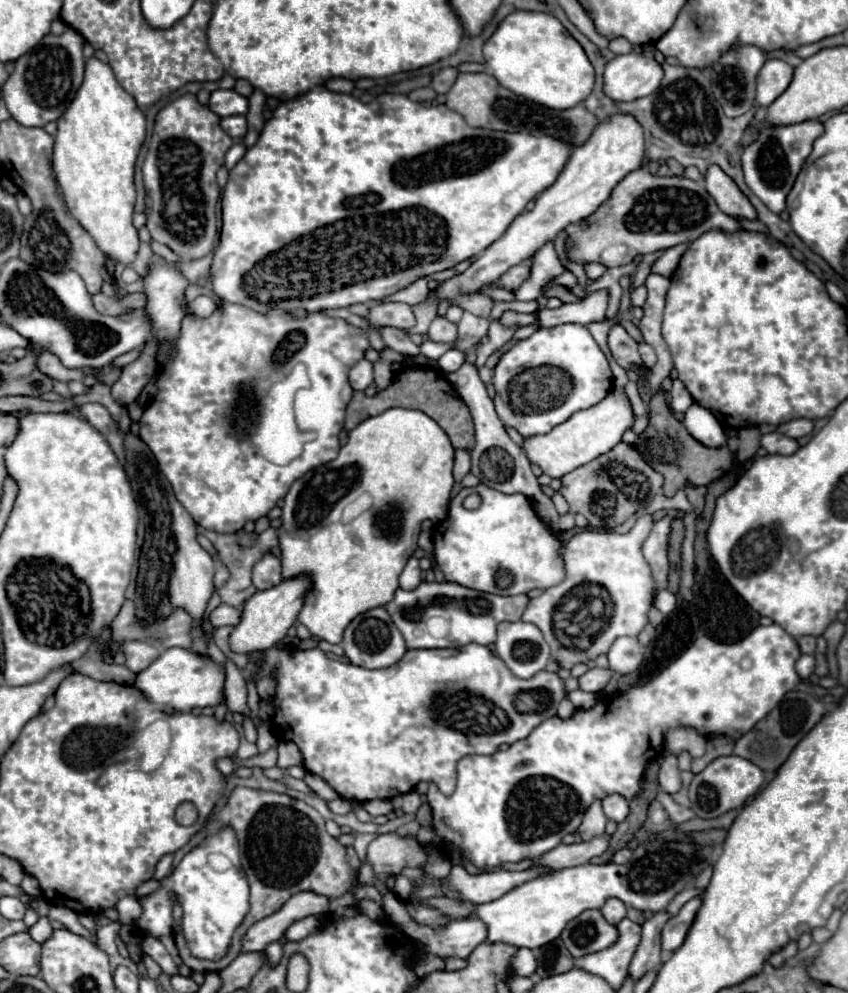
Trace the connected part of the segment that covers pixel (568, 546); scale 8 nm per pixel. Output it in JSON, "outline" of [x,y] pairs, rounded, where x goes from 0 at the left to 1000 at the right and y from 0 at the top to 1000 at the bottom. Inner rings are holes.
{"outline":[[[761,517],[754,521],[749,531],[739,539],[728,539],[721,535],[685,535],[676,539],[666,547],[666,575],[669,581],[654,591],[647,591],[640,595],[640,599],[626,603],[624,611],[617,617],[617,625],[633,629],[640,635],[643,646],[647,646],[650,662],[666,674],[673,674],[680,668],[699,666],[704,660],[716,658],[721,648],[728,641],[735,639],[754,639],[754,635],[763,629],[763,615],[770,607],[770,583],[765,581],[765,569],[761,569],[761,563],[756,561],[756,545],[765,539],[765,533],[770,531],[770,519]],[[685,587],[704,587],[716,593],[721,605],[723,605],[723,617],[718,621],[716,631],[711,631],[711,646],[697,646],[692,654],[669,654],[662,650],[652,637],[652,615],[662,607],[662,603],[680,589]]]}

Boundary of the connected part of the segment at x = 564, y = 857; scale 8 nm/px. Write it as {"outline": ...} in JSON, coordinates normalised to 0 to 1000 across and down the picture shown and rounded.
{"outline":[[[711,839],[706,843],[699,843],[697,847],[685,847],[685,849],[676,849],[676,851],[662,849],[652,857],[636,863],[631,871],[640,871],[647,875],[666,875],[666,873],[688,871],[688,869],[695,869],[697,863],[711,861],[718,853],[718,847],[721,847],[721,843],[716,839]]]}

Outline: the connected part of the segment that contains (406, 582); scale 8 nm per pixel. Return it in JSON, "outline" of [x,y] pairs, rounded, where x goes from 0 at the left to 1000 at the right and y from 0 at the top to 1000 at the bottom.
{"outline":[[[485,561],[471,579],[471,591],[473,593],[489,593],[496,587],[496,573],[494,573],[494,563]]]}

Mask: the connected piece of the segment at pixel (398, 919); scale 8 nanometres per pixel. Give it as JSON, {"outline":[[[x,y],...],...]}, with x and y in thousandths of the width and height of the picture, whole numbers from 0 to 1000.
{"outline":[[[452,893],[452,899],[456,899],[456,925],[466,932],[471,932],[492,954],[496,954],[501,960],[511,960],[520,966],[529,966],[529,964],[541,964],[541,966],[551,966],[553,960],[572,946],[572,932],[567,932],[567,927],[558,927],[558,923],[544,925],[544,927],[532,927],[529,932],[520,932],[520,934],[501,934],[494,932],[478,915],[478,909],[473,909],[471,905],[466,905],[466,901]]]}

